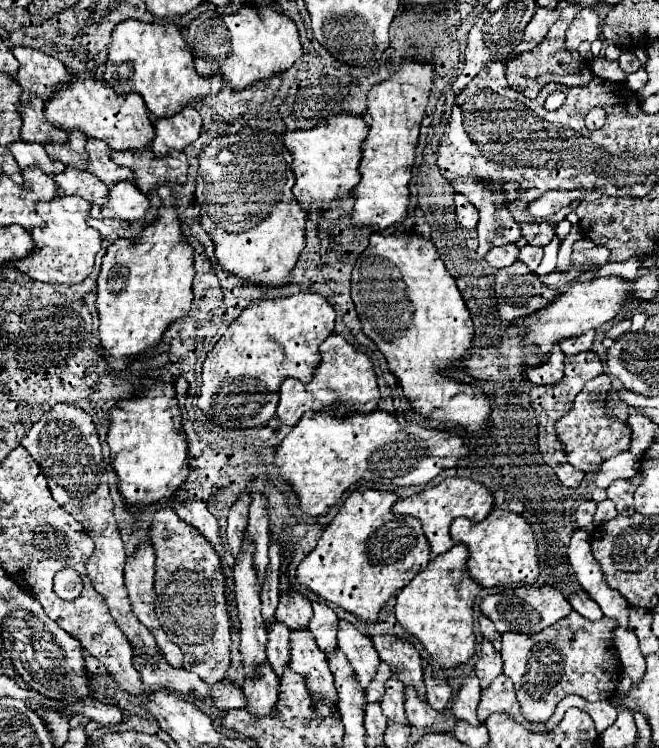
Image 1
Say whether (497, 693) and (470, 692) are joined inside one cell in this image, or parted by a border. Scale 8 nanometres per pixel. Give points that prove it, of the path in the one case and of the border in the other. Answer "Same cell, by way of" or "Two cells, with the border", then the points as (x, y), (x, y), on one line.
Two cells, with the border (483, 689), (481, 693), (480, 705), (477, 709), (478, 718), (483, 723)

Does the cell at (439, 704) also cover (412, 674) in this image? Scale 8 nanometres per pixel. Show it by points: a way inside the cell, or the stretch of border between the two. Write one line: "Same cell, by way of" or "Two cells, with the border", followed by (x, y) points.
Two cells, with the border (424, 661), (422, 662), (422, 666), (425, 672), (424, 684), (426, 687), (428, 703)

